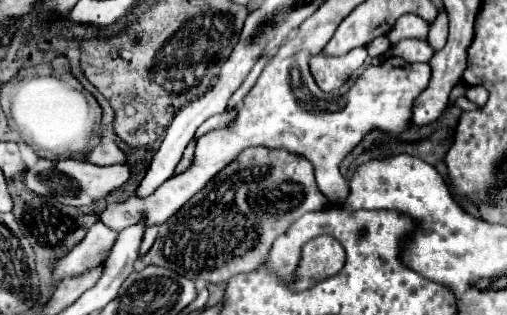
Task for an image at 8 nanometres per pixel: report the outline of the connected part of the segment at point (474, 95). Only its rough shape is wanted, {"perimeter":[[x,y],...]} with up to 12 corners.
{"perimeter":[[468,87],[466,99],[482,107],[488,101],[484,87]]}

